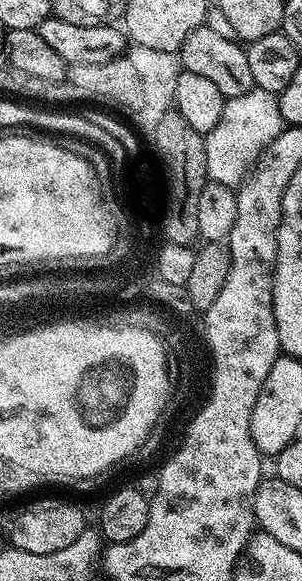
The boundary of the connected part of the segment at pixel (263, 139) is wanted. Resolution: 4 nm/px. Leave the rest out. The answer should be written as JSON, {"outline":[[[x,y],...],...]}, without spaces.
{"outline":[[[253,86],[242,96],[227,98],[224,113],[216,129],[212,129],[204,137],[209,178],[218,183],[230,183],[234,178],[237,180],[247,168],[261,159],[266,146],[276,141],[276,137],[280,137],[283,129],[278,96],[273,95],[272,92]]]}

